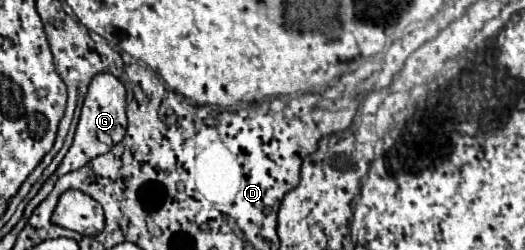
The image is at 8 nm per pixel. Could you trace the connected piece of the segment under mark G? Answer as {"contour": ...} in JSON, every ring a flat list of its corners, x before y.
{"contour":[[108,74,94,76,88,86,86,98,84,98,74,142,72,142,68,154,64,156,62,164,54,172,52,180,48,180,48,182,54,182,56,178,60,178,72,170,78,170,80,166,88,164,92,158,96,158,100,154,106,154,114,144,118,144,124,138,124,134,126,134,126,90,124,90,124,86,114,76,108,76]]}

